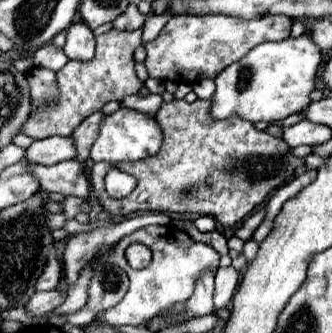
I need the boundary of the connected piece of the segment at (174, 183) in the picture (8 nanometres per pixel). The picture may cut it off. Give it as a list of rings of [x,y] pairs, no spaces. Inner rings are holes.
[[[174,99],[162,103],[156,113],[156,123],[164,135],[160,151],[144,161],[120,163],[122,171],[138,179],[136,189],[124,199],[112,199],[104,189],[104,177],[112,165],[94,163],[90,183],[104,209],[112,215],[128,215],[134,211],[206,213],[224,227],[232,227],[258,207],[270,191],[288,183],[304,165],[302,159],[288,153],[290,147],[284,139],[256,131],[254,125],[242,117],[216,121],[210,117],[210,109],[210,99],[196,99],[194,103]],[[282,157],[284,163],[278,163]]]

